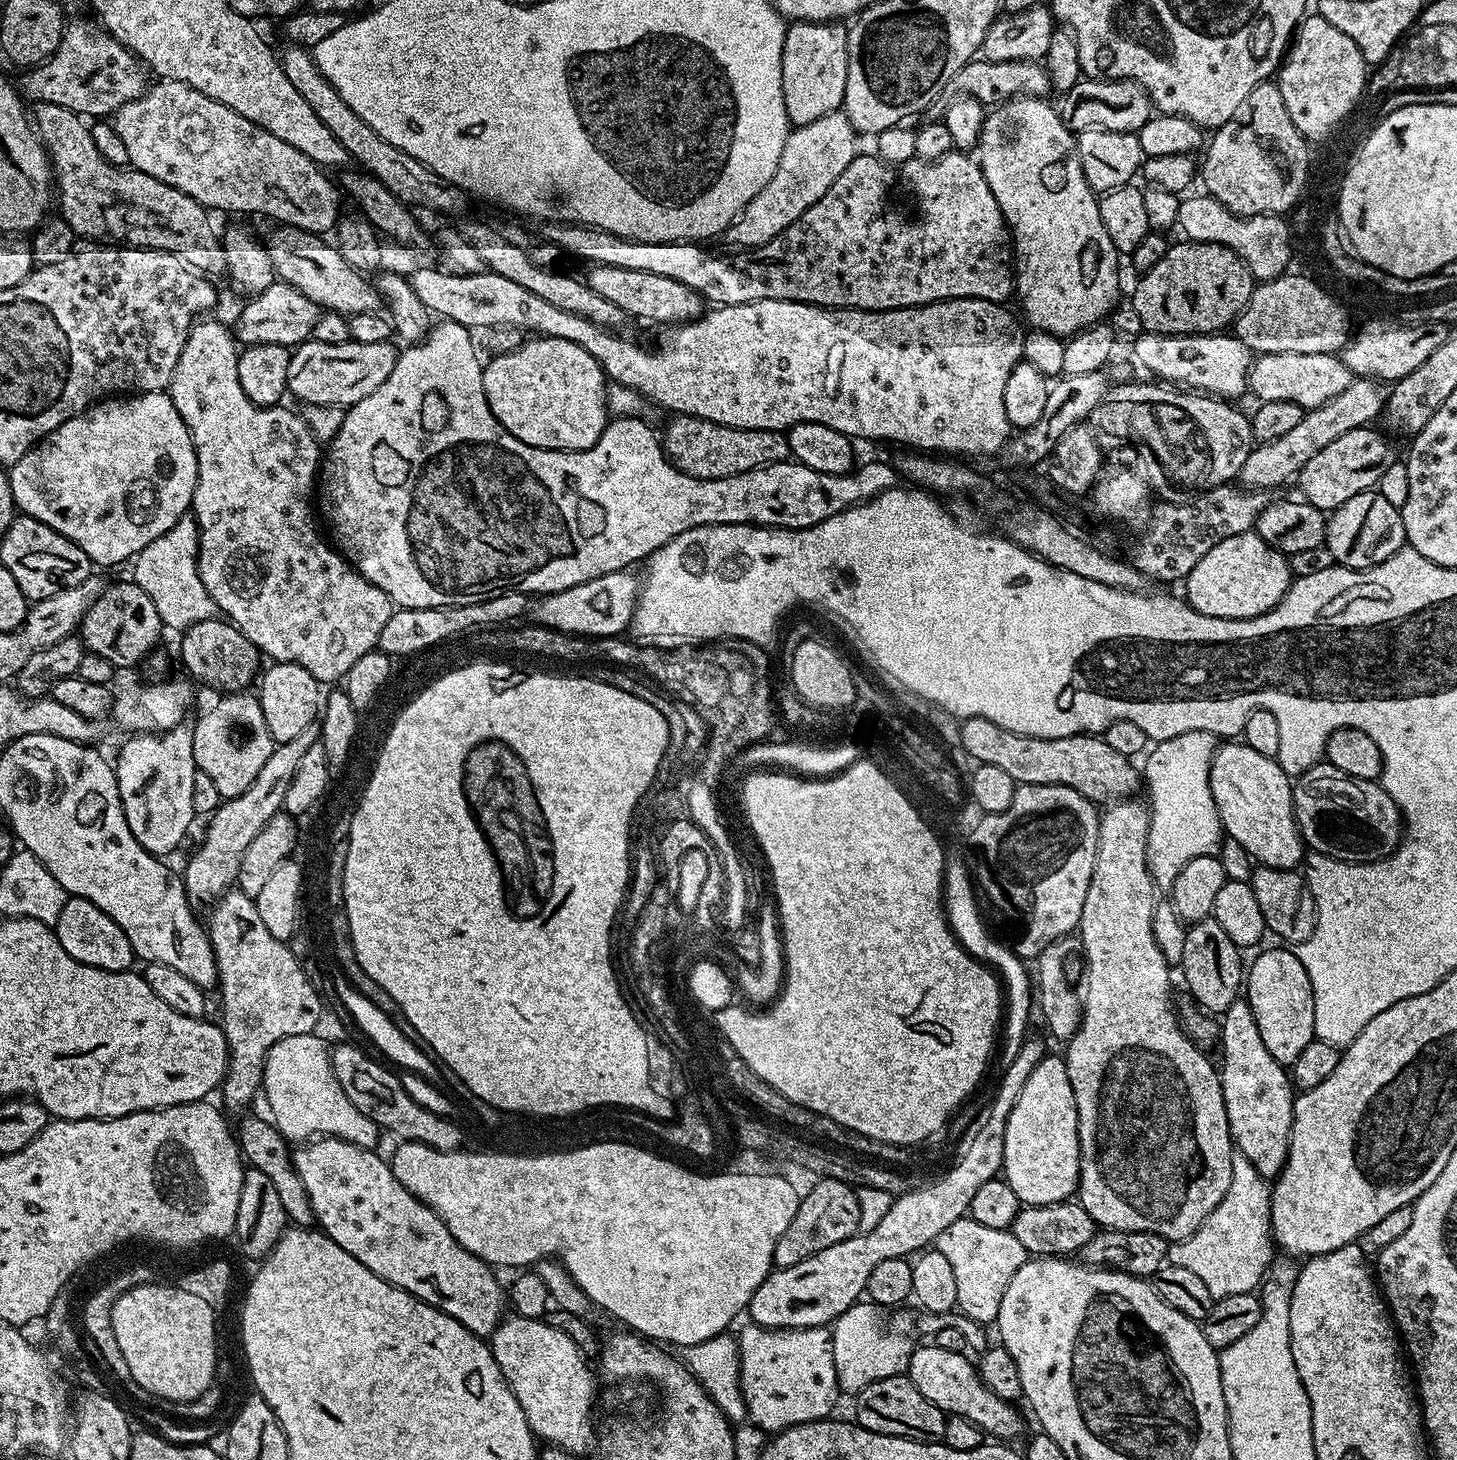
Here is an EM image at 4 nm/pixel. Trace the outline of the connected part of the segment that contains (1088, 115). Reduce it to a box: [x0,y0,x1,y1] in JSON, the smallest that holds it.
[1063,78,1154,134]

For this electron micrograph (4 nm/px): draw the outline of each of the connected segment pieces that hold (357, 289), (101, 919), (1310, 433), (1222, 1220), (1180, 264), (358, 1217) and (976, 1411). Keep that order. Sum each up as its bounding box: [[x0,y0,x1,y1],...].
[[266,226,382,318],[54,896,134,972],[1239,378,1386,490],[1167,1151,1273,1300],[1132,242,1254,336],[292,1136,506,1337],[907,1342,1024,1442]]

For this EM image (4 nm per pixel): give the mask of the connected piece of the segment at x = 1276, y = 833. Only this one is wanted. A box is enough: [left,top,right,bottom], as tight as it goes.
[1210,742,1306,870]

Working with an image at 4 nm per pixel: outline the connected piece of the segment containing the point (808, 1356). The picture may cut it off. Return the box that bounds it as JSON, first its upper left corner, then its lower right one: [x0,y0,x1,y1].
[738,1322,842,1434]

